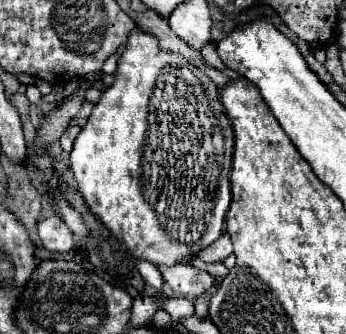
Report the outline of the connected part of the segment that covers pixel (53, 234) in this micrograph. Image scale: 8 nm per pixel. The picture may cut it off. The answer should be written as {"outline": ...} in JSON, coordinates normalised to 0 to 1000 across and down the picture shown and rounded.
{"outline":[[[147,647],[147,653],[118,659],[107,671],[107,683],[113,683],[113,713],[118,713],[124,737],[147,754],[188,760],[217,737],[211,695],[188,677],[188,665],[171,647]]]}

